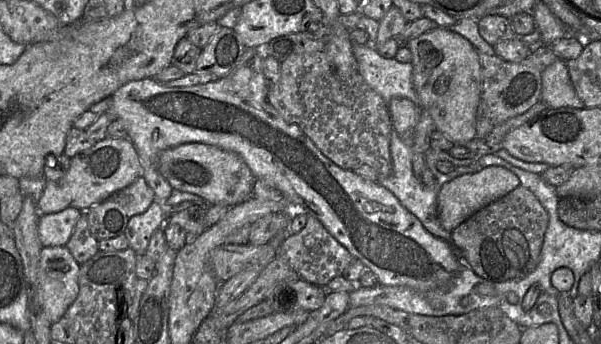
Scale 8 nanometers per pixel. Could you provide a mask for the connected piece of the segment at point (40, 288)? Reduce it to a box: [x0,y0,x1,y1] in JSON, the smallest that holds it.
[30,246,80,324]

